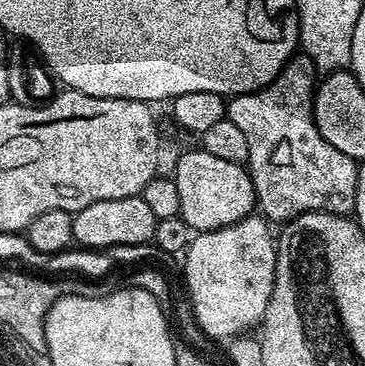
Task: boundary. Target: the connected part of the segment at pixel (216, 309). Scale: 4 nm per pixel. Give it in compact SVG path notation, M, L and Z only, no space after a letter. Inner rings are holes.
M249 216L230 224L226 228L205 230L197 233L183 255L184 278L188 281L188 294L192 297L192 310L196 313L196 322L212 338L235 339L244 336L251 328L259 327L264 319L266 304L276 279L276 238L273 227L263 217Z

